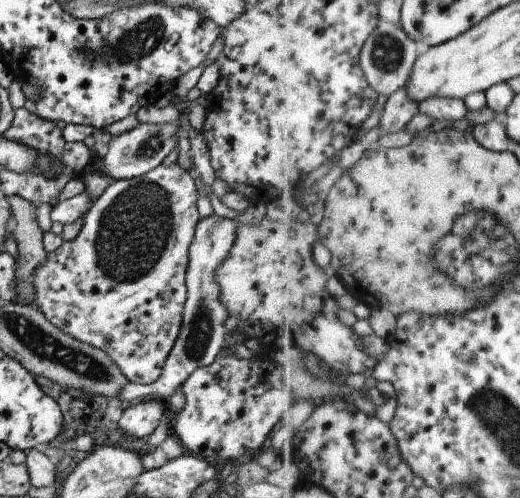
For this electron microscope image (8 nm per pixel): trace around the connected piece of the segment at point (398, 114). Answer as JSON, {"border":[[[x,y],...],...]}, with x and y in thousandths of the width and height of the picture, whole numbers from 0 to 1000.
{"border":[[[781,173],[760,183],[738,209],[738,227],[731,235],[733,269],[777,261],[808,223],[808,209],[787,189]]]}

